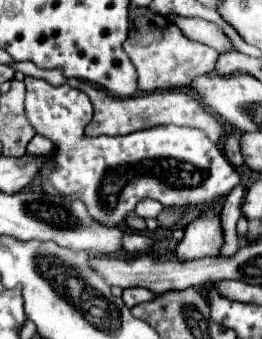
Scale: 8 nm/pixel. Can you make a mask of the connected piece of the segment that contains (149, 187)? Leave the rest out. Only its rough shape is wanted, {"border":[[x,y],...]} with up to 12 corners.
{"border":[[26,77],[56,145],[42,187],[122,225],[146,197],[212,203],[240,185],[200,129],[86,137],[92,103]]}

